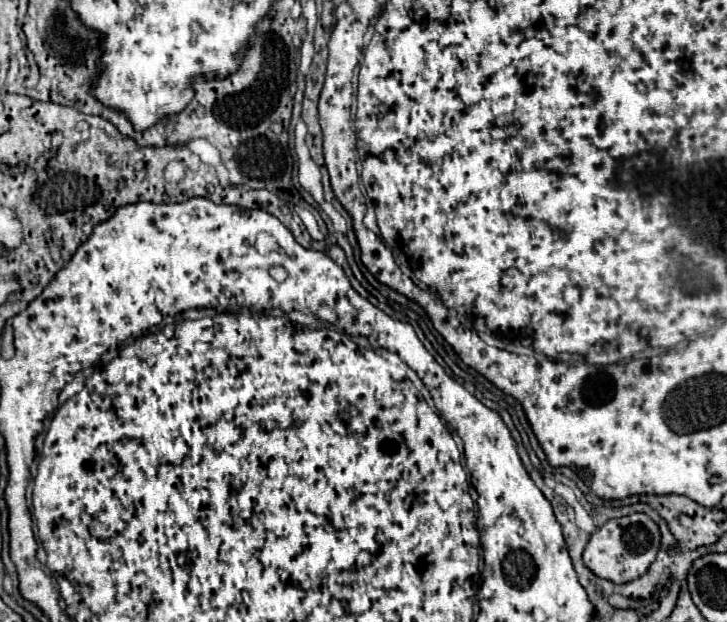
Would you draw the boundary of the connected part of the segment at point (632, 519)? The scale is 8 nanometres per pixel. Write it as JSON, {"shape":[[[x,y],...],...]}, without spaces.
{"shape":[[[633,513],[621,519],[611,519],[605,525],[597,527],[583,551],[583,561],[597,577],[613,583],[629,583],[647,573],[649,565],[655,561],[659,545],[659,527],[645,513]]]}

